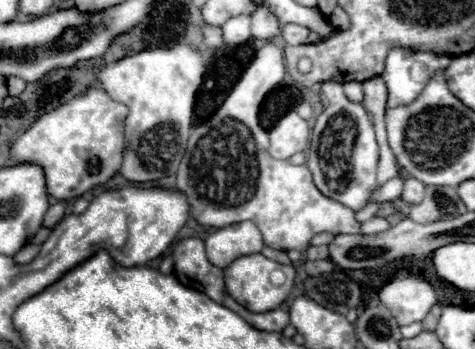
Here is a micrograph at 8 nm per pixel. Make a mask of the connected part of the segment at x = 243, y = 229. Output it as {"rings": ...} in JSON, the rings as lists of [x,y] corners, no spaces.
{"rings":[[[238,222],[224,226],[220,230],[214,230],[206,238],[206,256],[212,264],[224,268],[238,256],[248,256],[254,252],[260,252],[264,246],[264,240],[260,236],[260,230],[252,222]]]}

